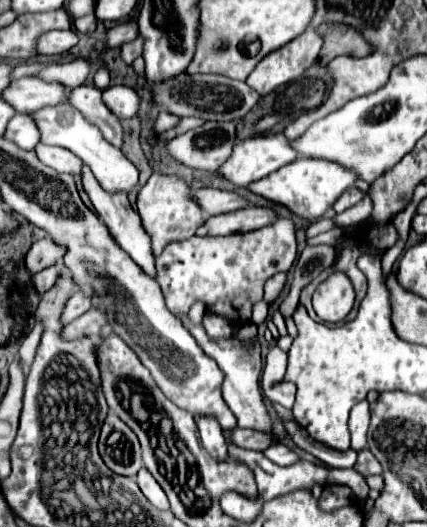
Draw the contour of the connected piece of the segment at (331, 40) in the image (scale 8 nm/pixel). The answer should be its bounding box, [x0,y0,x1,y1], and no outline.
[318,24,372,64]

